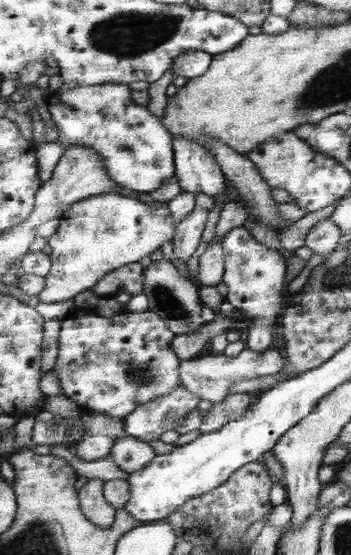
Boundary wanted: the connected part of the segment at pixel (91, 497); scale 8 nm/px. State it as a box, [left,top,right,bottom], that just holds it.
[80,477,117,529]

